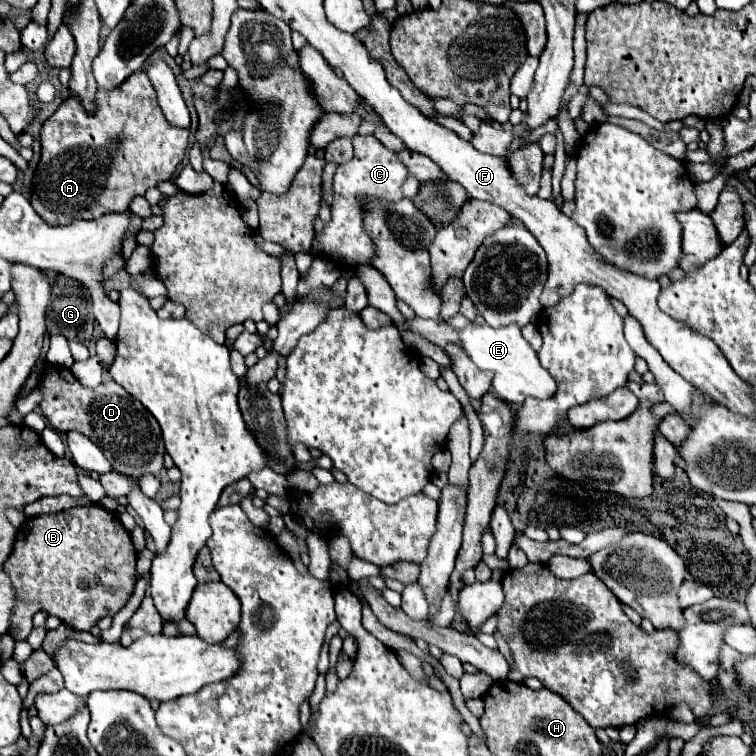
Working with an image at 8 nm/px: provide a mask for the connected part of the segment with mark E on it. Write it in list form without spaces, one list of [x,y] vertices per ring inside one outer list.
[[[471,323],[467,329],[459,331],[459,335],[461,335],[461,345],[465,353],[473,359],[473,363],[493,373],[493,389],[503,401],[511,405],[523,405],[527,397],[551,399],[553,393],[557,391],[555,379],[541,367],[537,353],[523,339],[519,327],[509,325],[509,327],[493,329],[487,323],[483,325]]]

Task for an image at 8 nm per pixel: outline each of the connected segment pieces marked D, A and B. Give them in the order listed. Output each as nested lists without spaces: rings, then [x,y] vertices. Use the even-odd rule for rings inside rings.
[[[49,367],[39,389],[43,391],[41,411],[57,431],[79,431],[87,435],[103,455],[111,461],[115,471],[121,471],[127,477],[141,477],[145,473],[163,471],[163,439],[161,429],[153,415],[133,399],[123,387],[115,381],[101,383],[97,389],[83,387],[67,367]]]
[[[145,71],[129,75],[119,87],[101,89],[97,87],[93,115],[81,105],[77,95],[71,95],[63,105],[43,123],[41,161],[35,169],[31,183],[31,205],[35,213],[49,225],[69,225],[75,219],[99,219],[109,211],[123,211],[129,207],[133,197],[145,195],[149,187],[157,187],[161,181],[173,179],[177,165],[183,161],[187,151],[189,131],[169,127],[165,115],[157,107],[155,89],[149,83]]]
[[[95,503],[87,507],[73,507],[57,515],[29,517],[17,529],[13,553],[5,561],[5,569],[3,569],[15,587],[15,607],[9,619],[11,623],[9,635],[15,641],[25,641],[25,633],[33,629],[31,617],[37,611],[55,615],[73,629],[91,631],[91,627],[95,627],[101,617],[113,617],[119,609],[125,607],[125,603],[133,595],[135,581],[137,581],[135,561],[137,561],[137,551],[133,549],[129,531],[121,525],[115,513]]]

